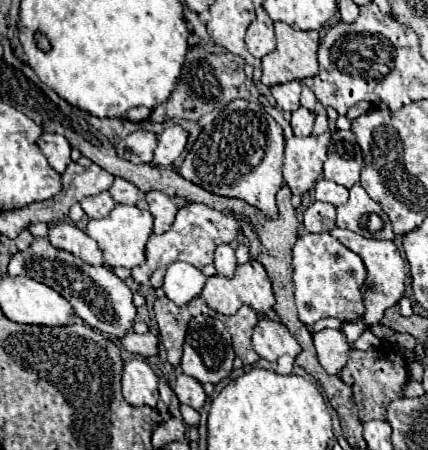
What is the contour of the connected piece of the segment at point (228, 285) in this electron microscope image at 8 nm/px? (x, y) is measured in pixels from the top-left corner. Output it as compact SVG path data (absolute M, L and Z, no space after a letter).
M250 260L250 262L242 264L242 266L238 266L238 268L236 268L236 274L234 274L232 278L224 278L224 276L220 276L220 274L210 276L210 278L206 280L204 290L202 290L202 298L206 300L206 304L208 304L212 310L216 310L216 312L220 312L220 314L236 314L236 312L240 310L240 306L244 306L244 304L248 304L248 306L250 306L254 312L258 312L258 314L260 314L260 312L266 314L266 312L270 312L270 310L274 308L272 284L270 284L270 280L268 280L268 274L266 274L264 266L258 264L256 260Z

